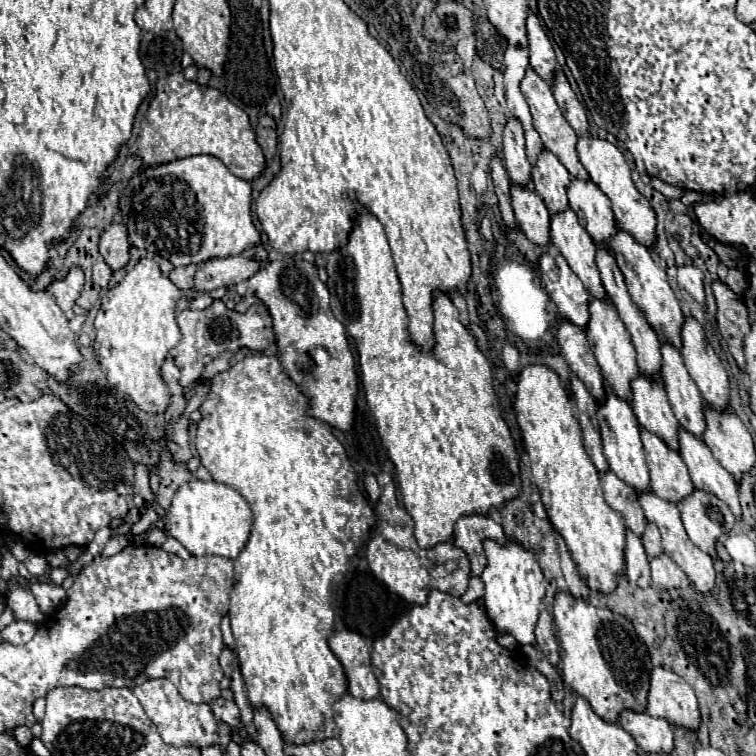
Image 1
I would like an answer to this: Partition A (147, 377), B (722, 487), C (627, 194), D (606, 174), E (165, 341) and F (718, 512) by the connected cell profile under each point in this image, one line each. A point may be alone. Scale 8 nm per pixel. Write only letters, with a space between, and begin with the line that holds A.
A E
B
C D
F

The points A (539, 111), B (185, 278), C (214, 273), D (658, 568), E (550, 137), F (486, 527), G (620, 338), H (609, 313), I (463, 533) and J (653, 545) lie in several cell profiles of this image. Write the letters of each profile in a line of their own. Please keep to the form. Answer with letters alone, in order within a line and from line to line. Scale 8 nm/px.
A E
B
C
D
F I
G H
J

